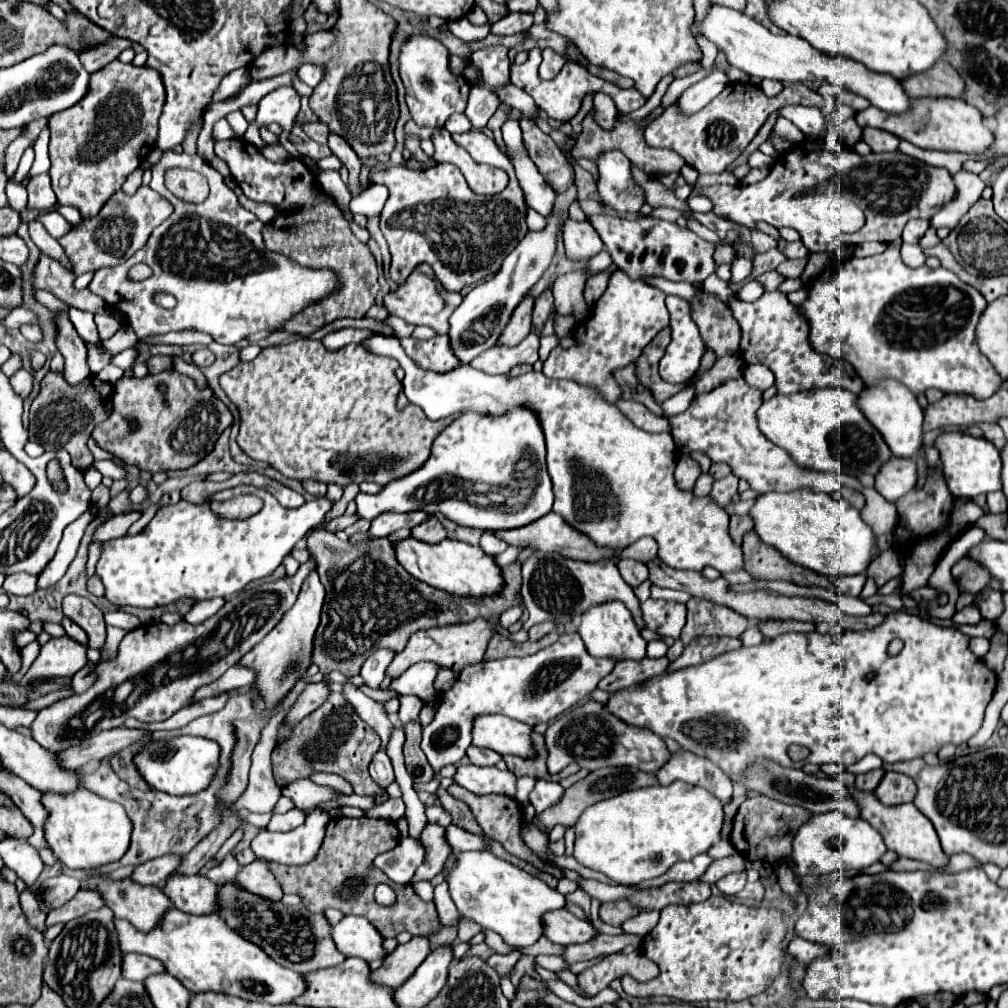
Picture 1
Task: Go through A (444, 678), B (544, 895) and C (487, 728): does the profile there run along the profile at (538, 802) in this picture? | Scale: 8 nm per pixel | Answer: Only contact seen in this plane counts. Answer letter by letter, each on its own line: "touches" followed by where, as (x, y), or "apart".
A: apart
B: apart
C: apart

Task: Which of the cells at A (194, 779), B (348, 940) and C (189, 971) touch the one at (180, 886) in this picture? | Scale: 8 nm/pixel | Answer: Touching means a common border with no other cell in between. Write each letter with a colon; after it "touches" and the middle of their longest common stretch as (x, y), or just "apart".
A: apart
B: apart
C: touches (194, 914)

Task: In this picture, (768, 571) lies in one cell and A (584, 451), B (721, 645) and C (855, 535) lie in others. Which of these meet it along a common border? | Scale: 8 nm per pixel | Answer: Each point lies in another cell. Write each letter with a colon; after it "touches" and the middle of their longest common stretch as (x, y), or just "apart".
A: touches (743, 557)
B: apart
C: touches (789, 558)

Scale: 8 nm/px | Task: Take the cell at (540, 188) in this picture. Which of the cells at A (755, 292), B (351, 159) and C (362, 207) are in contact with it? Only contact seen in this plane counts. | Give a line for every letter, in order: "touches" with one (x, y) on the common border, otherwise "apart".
A: apart
B: apart
C: apart

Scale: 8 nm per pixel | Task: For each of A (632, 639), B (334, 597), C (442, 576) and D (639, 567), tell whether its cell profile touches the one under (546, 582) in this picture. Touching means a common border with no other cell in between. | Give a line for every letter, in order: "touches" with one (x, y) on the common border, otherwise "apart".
A: touches (622, 604)
B: touches (521, 578)
C: apart
D: touches (623, 578)

